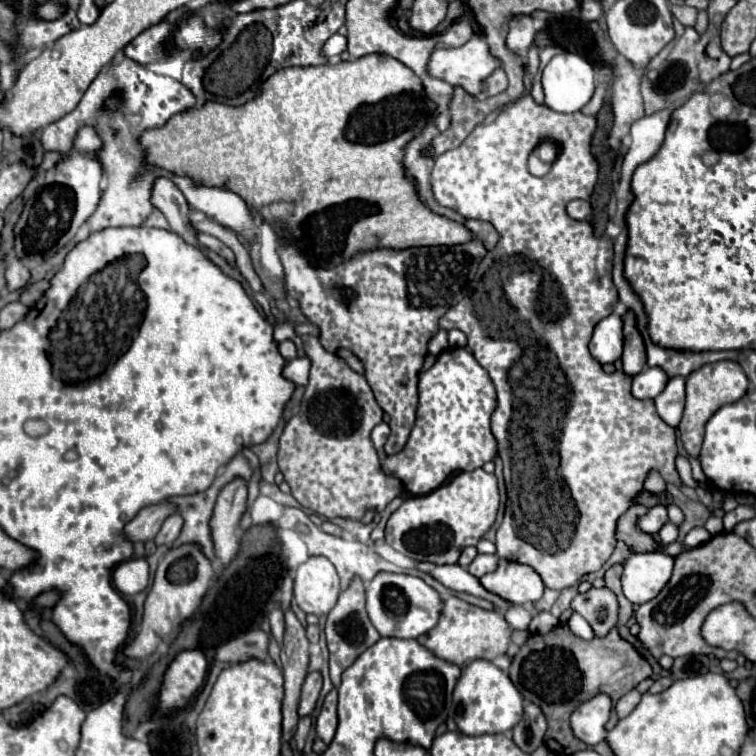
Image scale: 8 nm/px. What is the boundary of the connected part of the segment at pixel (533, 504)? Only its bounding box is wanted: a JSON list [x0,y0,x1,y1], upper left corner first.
[430,93,682,591]

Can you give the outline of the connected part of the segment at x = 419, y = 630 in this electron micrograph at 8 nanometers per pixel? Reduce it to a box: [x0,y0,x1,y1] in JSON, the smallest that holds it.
[366,573,442,639]

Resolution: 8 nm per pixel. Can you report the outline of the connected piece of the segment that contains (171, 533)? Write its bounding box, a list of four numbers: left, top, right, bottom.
[156,513,182,545]

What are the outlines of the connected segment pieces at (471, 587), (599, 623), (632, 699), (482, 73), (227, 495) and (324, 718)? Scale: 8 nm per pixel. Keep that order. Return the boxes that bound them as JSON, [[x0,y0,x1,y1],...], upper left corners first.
[[416,561,512,609],[572,589,618,637],[616,689,640,719],[428,35,500,95],[210,477,246,565],[316,689,338,745]]

